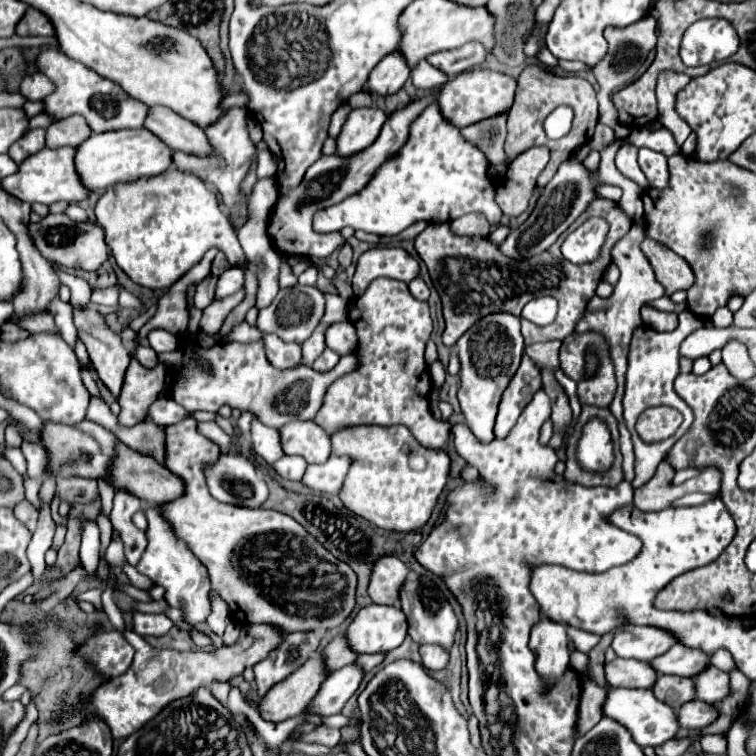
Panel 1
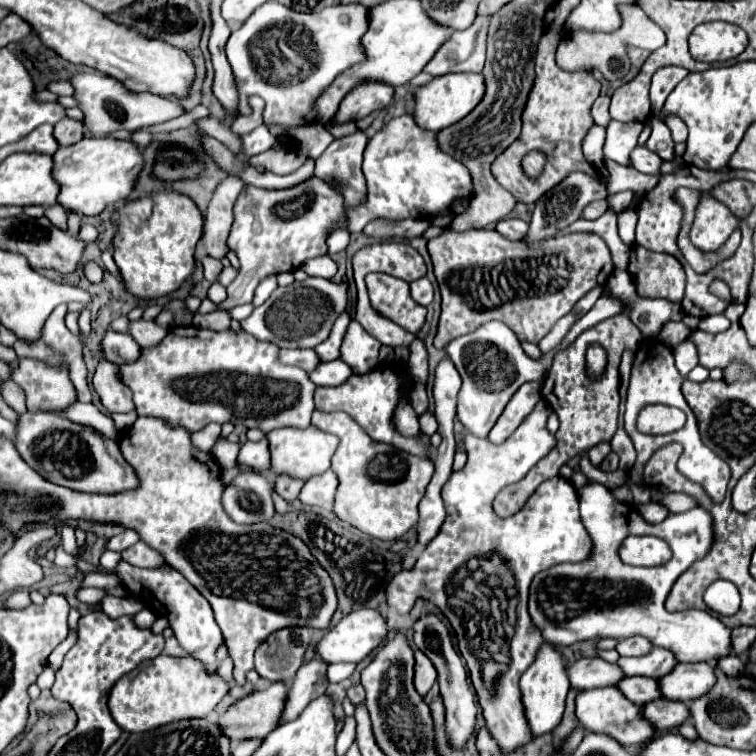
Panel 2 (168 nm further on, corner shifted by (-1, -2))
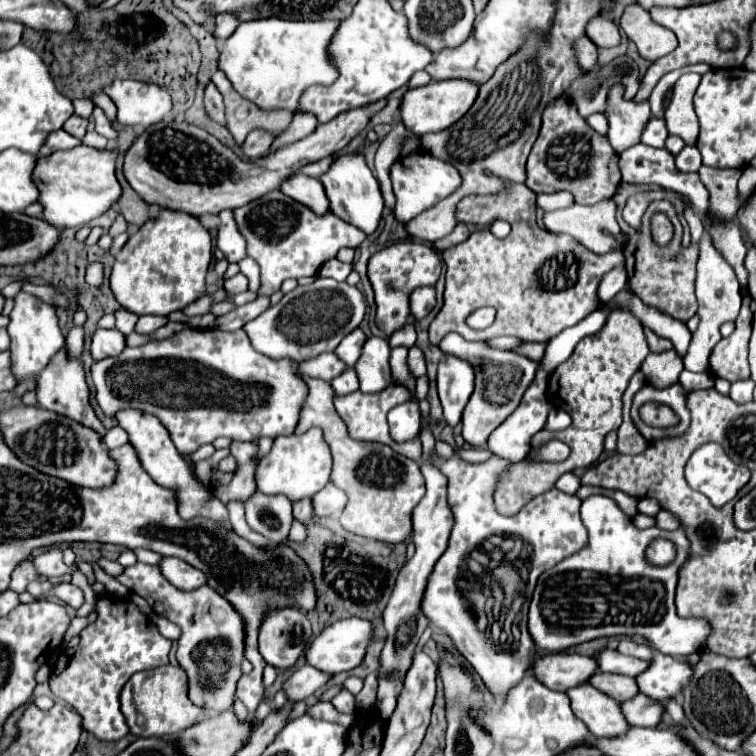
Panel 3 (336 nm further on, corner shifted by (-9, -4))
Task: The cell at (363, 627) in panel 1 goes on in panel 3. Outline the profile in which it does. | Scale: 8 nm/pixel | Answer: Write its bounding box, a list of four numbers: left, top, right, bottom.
[305,618,373,674]

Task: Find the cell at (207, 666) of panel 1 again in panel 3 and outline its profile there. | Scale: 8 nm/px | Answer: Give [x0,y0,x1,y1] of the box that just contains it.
[121,664,203,738]

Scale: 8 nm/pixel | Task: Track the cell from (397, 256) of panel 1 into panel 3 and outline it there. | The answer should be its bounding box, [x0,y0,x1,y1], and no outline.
[369,239,441,336]

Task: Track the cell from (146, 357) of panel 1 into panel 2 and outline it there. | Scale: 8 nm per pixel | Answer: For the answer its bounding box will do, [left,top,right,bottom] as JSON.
[103,330,141,364]

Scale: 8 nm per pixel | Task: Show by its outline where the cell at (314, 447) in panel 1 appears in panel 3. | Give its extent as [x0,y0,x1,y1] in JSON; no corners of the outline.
[255,430,331,502]

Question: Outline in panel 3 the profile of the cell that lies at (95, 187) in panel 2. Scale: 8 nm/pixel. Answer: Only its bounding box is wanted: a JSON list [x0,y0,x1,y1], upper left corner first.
[33,146,121,228]

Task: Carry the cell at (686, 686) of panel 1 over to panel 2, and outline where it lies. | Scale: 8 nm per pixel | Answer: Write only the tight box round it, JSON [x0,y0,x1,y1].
[619,676,663,706]

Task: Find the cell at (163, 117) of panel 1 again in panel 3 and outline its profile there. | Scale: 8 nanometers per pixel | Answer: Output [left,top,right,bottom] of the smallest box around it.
[281,172,329,216]

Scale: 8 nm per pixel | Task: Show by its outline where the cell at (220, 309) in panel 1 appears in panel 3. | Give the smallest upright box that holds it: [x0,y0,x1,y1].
[233,190,365,296]

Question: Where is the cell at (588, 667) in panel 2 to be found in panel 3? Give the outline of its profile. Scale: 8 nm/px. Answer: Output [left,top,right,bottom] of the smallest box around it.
[531,654,597,692]

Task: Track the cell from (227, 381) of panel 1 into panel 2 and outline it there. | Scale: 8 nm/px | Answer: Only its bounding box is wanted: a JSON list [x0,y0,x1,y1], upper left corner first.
[121,326,315,434]

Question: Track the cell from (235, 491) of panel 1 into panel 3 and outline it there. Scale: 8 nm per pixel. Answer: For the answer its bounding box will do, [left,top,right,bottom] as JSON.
[245,494,293,544]

